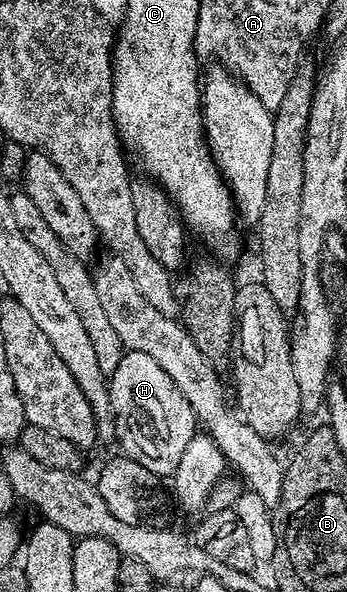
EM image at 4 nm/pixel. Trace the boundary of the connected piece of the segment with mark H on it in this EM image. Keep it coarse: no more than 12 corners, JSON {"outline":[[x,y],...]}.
{"outline":[[148,354],[108,377],[125,455],[173,477],[196,421]]}

